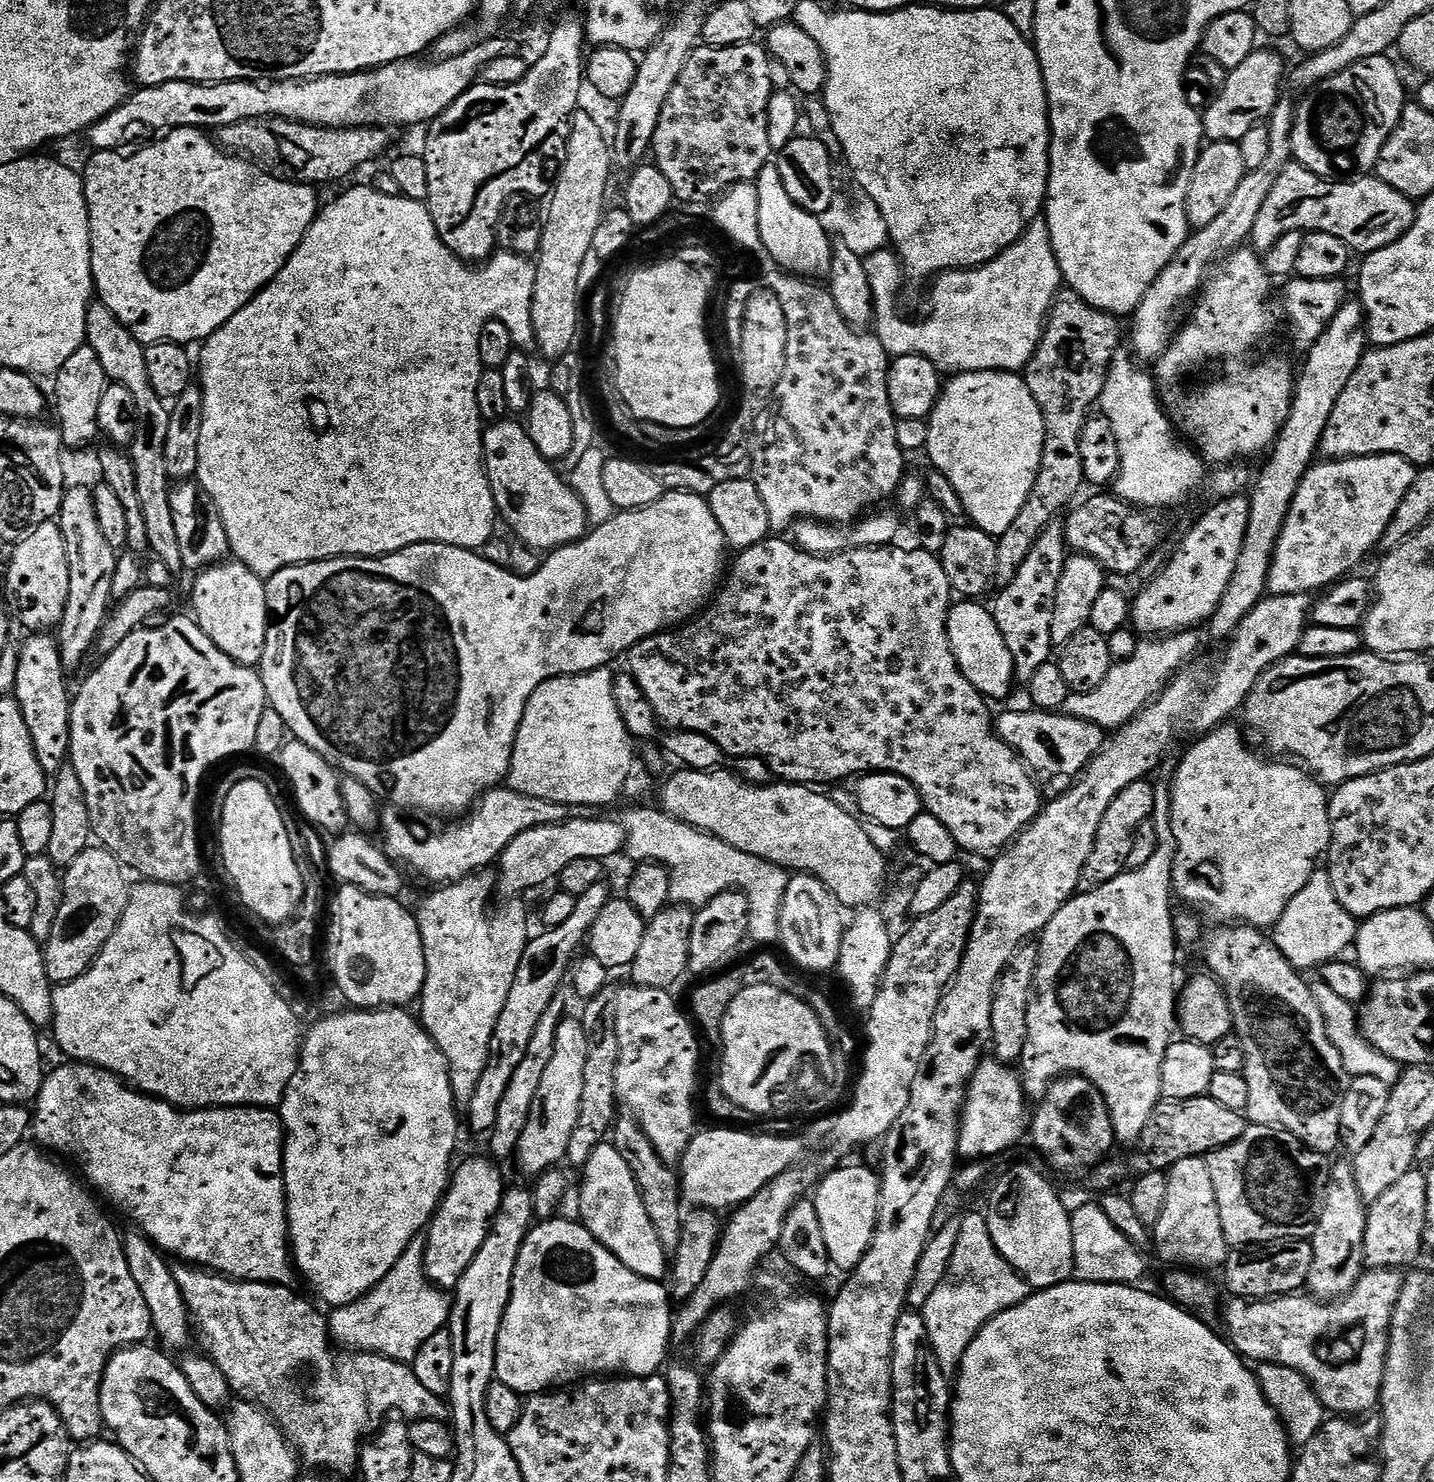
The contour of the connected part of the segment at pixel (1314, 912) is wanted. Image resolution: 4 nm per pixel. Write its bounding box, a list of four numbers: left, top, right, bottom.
[1270,870,1357,970]

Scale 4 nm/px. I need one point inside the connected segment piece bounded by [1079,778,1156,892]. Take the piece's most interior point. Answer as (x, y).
(1133, 807)

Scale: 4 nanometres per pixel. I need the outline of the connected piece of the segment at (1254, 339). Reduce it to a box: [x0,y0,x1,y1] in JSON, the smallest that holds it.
[1154,246,1294,465]

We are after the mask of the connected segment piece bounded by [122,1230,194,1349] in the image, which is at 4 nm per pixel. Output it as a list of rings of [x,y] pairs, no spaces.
[[[139,1230],[124,1232],[122,1239],[124,1242],[124,1253],[130,1266],[130,1274],[134,1274],[134,1282],[142,1290],[142,1298],[146,1298],[146,1306],[152,1315],[152,1327],[155,1335],[160,1335],[159,1343],[165,1349],[184,1348],[188,1344],[188,1339],[193,1339],[194,1328],[190,1323],[188,1308],[184,1305],[184,1299],[180,1293],[180,1287],[176,1285],[176,1277],[173,1269],[168,1269],[169,1261],[158,1251],[155,1244]]]

